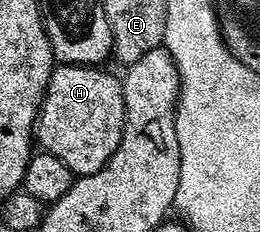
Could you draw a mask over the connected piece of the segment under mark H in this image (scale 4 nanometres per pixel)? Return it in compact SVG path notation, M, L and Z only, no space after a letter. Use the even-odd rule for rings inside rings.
M65 63L53 70L48 88L44 94L44 104L40 107L40 118L36 120L34 139L43 150L58 157L72 170L73 176L98 173L110 161L114 149L122 141L124 128L124 84L96 67L80 67L76 63Z

